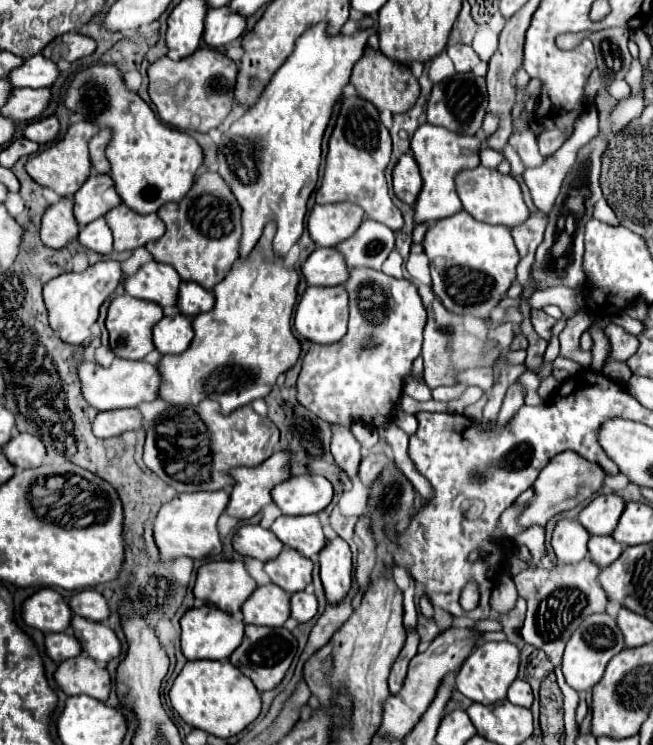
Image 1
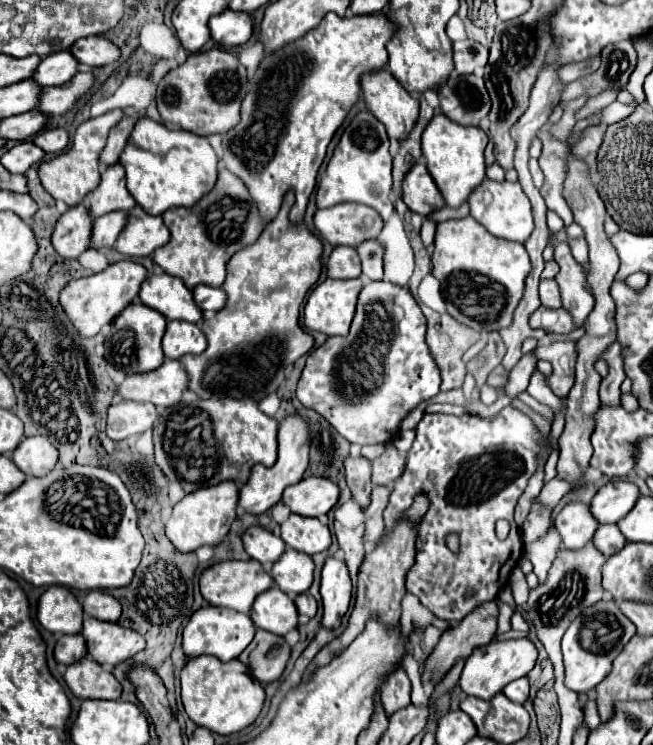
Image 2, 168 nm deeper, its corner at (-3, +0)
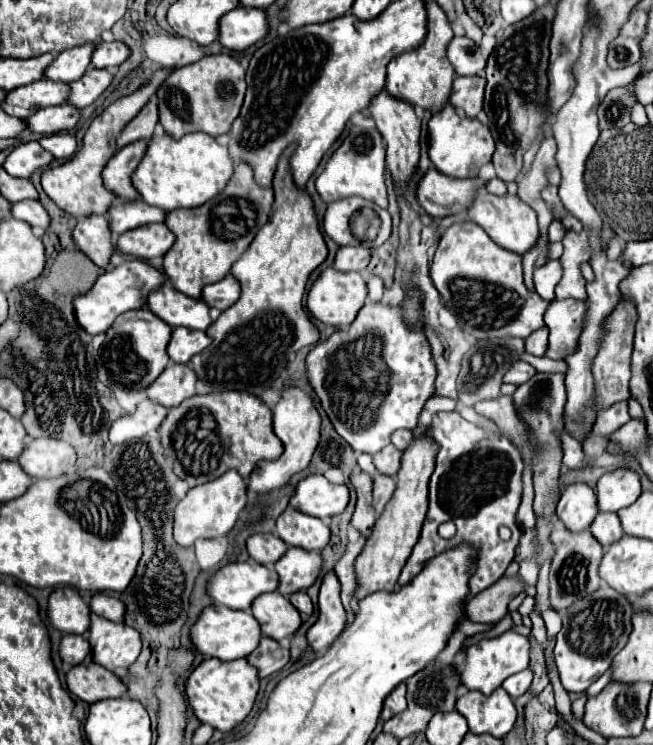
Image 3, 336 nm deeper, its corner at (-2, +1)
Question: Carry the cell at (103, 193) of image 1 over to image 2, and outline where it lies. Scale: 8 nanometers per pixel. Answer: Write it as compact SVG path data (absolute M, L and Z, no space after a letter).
M120 163L104 169L100 185L86 195L86 203L94 219L110 211L128 211L130 207L136 205L134 197L126 189L124 169Z

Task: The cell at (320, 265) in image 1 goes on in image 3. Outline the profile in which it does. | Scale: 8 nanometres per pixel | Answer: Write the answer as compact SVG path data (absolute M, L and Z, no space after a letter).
M345 246L345 248L339 248L333 266L337 270L363 272L367 268L369 260L371 260L371 248L367 248L367 246Z

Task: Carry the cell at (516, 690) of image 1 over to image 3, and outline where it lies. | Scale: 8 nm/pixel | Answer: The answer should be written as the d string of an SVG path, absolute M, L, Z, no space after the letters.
M521 670L521 672L513 674L513 676L509 676L501 686L503 686L503 688L507 690L507 694L515 700L517 696L521 696L521 694L525 694L525 692L529 690L531 680L533 680L533 672L531 672L531 670Z

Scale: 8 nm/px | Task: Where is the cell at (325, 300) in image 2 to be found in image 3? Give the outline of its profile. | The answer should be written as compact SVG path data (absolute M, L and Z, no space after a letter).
M329 266L313 282L313 286L307 294L307 308L323 324L341 328L341 326L349 326L355 320L357 312L365 304L365 298L367 298L367 284L365 284L365 276L361 272L339 272L333 266Z

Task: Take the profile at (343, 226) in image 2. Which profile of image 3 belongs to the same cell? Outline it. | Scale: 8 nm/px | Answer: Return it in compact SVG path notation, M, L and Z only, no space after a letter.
M345 198L345 200L337 200L329 204L323 218L323 228L327 236L339 246L363 246L363 242L351 234L349 218L355 210L365 206L371 206L371 204L365 202L363 198Z

